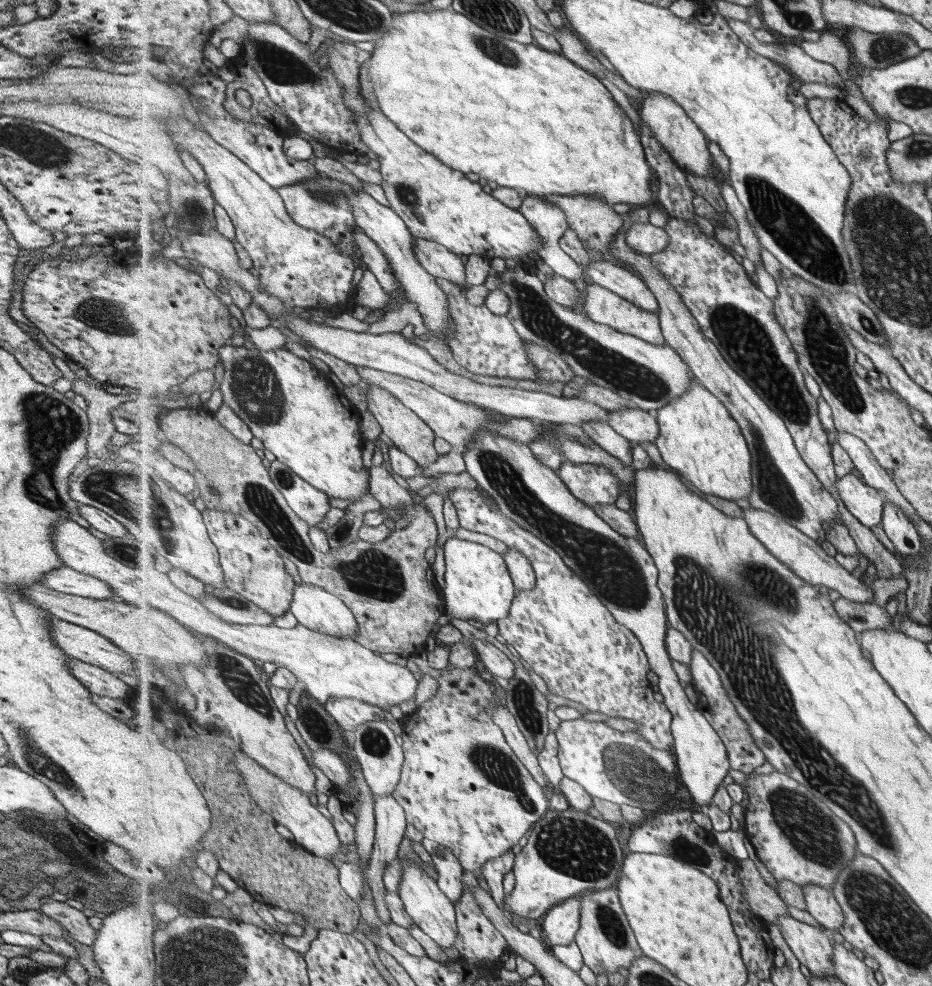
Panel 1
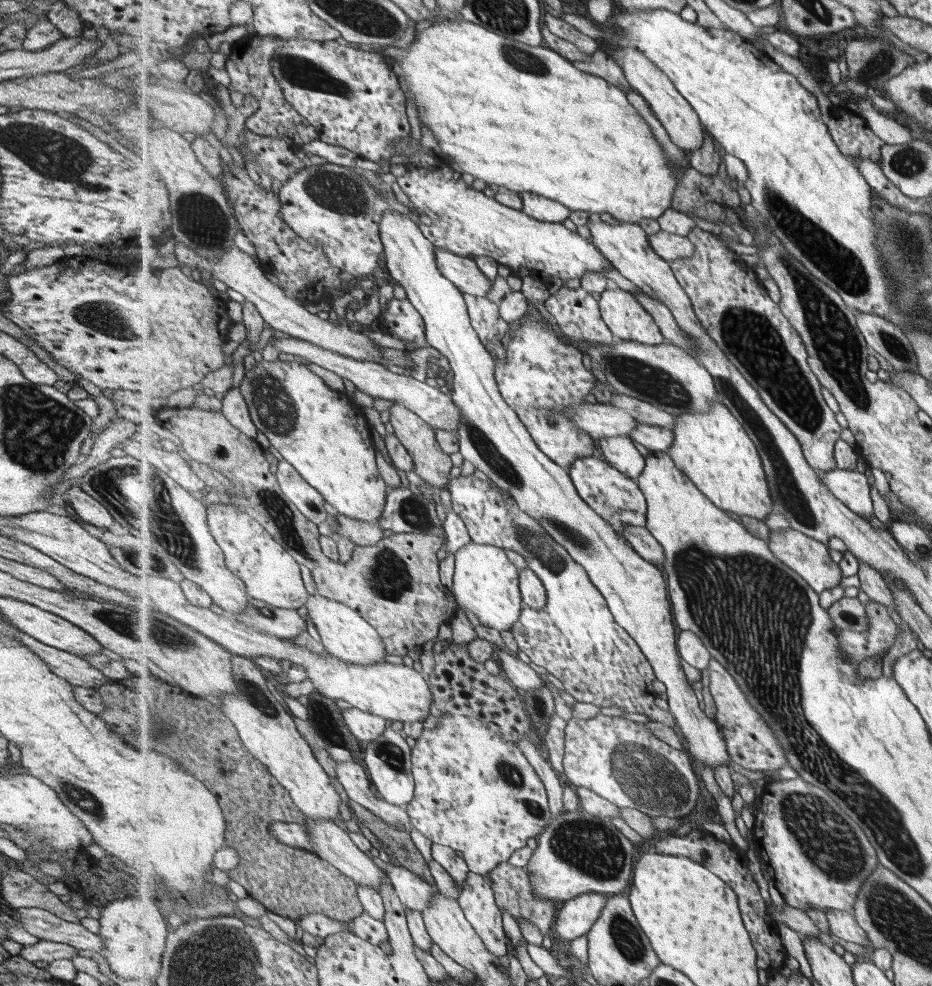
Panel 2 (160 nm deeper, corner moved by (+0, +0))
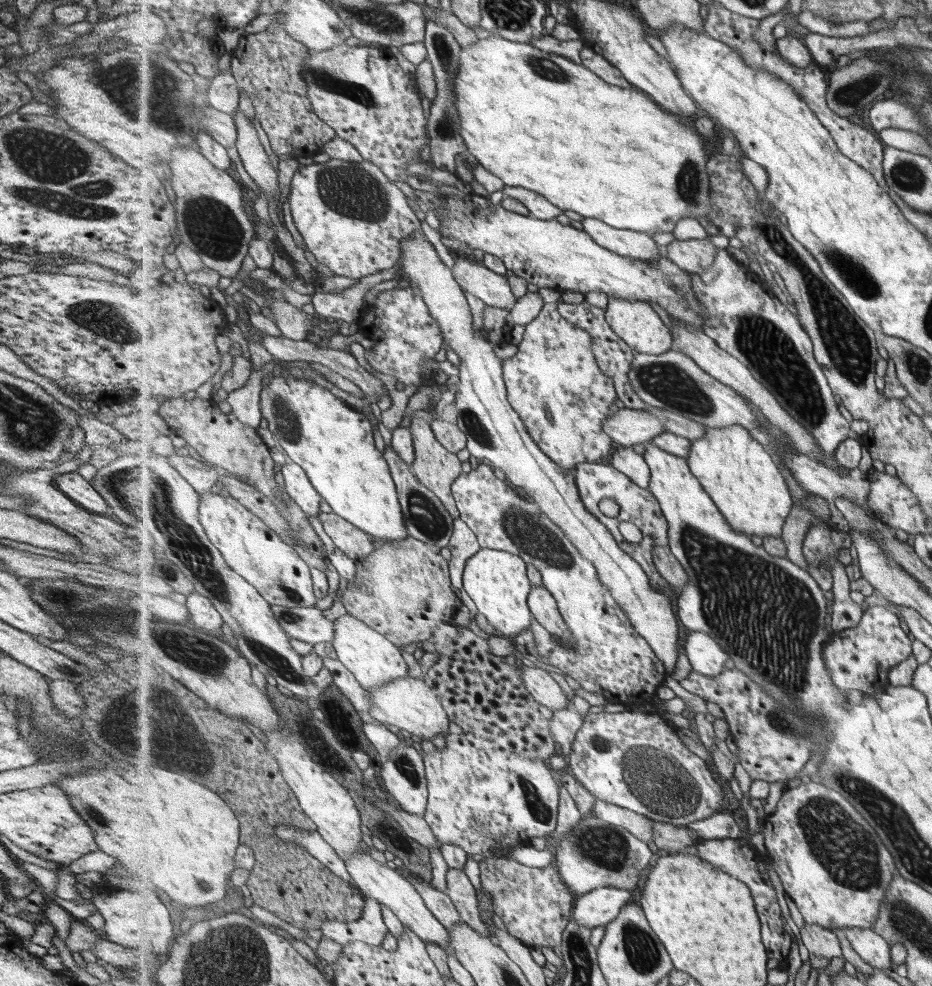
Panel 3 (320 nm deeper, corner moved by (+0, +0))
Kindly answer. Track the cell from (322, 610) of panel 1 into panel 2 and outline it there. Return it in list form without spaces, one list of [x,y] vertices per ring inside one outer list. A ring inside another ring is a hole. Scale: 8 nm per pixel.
[[[319,593],[311,594],[305,607],[307,608],[307,616],[315,624],[321,642],[330,654],[343,662],[350,662],[351,664],[385,662],[389,652],[383,637],[366,617],[362,616],[362,613],[357,612],[342,602],[331,600]]]

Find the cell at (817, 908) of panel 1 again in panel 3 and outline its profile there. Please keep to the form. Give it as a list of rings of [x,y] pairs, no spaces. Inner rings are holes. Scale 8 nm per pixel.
[[[856,926],[845,928],[845,932],[857,954],[860,954],[871,967],[894,970],[893,958],[891,958],[892,945],[883,936],[873,929]]]

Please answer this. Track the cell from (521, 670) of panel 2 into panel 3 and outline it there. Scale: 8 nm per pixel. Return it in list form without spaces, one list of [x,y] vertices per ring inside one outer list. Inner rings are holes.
[[[538,665],[525,668],[523,682],[527,690],[547,711],[555,712],[568,709],[569,698],[559,686],[559,682],[549,674],[549,669]]]

